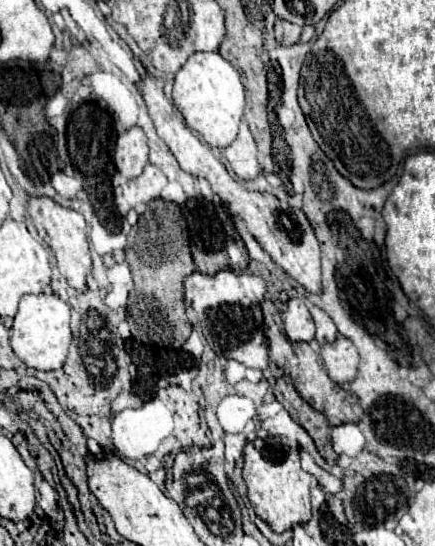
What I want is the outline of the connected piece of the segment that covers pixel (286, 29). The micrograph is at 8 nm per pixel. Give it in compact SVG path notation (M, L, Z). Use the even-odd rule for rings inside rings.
M276 20L274 32L276 32L276 40L282 46L292 46L292 44L296 44L300 40L302 28L296 26L296 24L292 24L292 22L286 22L286 20Z

